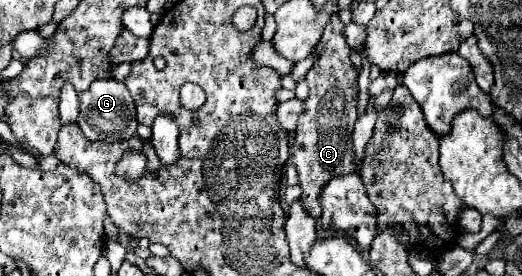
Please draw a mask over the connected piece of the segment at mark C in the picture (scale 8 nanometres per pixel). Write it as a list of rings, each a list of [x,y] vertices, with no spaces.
[[[332,17],[330,25],[324,29],[324,35],[316,47],[318,59],[316,65],[308,71],[306,81],[310,87],[310,97],[304,101],[306,111],[298,119],[298,129],[292,145],[292,161],[296,165],[302,197],[300,201],[312,213],[312,217],[320,217],[320,189],[338,175],[348,175],[354,171],[354,151],[352,151],[352,129],[358,119],[356,103],[358,97],[352,89],[356,81],[356,69],[350,63],[350,49],[342,37],[344,23],[340,17]]]

